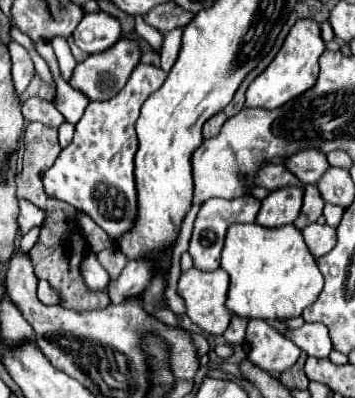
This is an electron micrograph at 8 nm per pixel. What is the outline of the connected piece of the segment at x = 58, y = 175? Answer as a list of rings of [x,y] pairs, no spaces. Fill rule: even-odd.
[[[139,64],[117,96],[101,102],[89,102],[83,118],[75,124],[71,144],[61,150],[55,164],[43,176],[45,192],[49,196],[55,196],[89,214],[113,240],[119,240],[119,236],[127,234],[127,230],[131,230],[135,224],[135,120],[139,118],[143,102],[163,86],[165,78],[167,72],[161,68]]]

